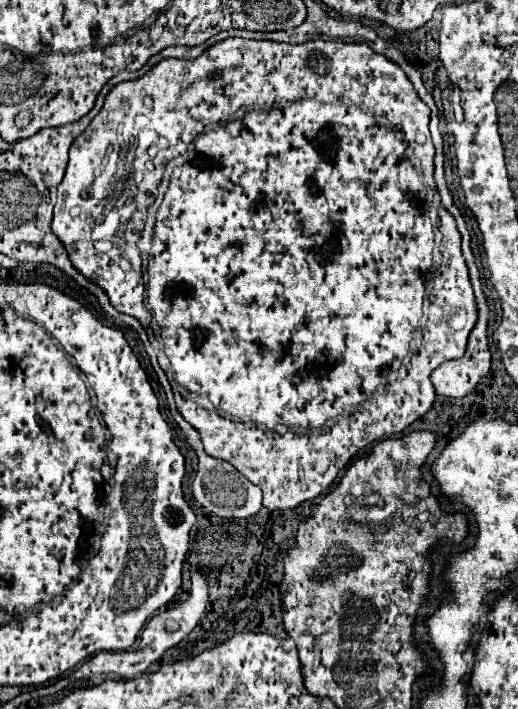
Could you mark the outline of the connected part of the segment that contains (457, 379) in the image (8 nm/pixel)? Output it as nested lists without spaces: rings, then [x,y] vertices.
[[[434,160],[436,164],[436,172],[434,172],[434,178],[436,178],[436,186],[438,186],[438,192],[440,192],[440,198],[442,198],[442,206],[454,216],[456,224],[458,224],[458,230],[462,234],[462,252],[464,252],[464,258],[466,258],[466,264],[470,268],[470,282],[472,282],[472,290],[474,290],[474,296],[476,296],[476,304],[478,304],[478,320],[476,320],[476,326],[472,328],[470,332],[470,338],[468,338],[468,346],[466,346],[466,354],[458,360],[448,360],[444,364],[440,364],[434,372],[432,372],[432,384],[434,384],[434,390],[438,396],[448,396],[448,398],[464,398],[470,390],[476,388],[476,384],[480,382],[482,376],[488,374],[490,370],[490,350],[488,350],[488,340],[486,340],[486,324],[488,324],[488,300],[482,292],[482,286],[480,286],[480,272],[476,268],[476,262],[474,262],[474,256],[472,256],[472,250],[470,250],[470,232],[466,230],[466,224],[464,224],[464,218],[460,214],[460,210],[454,206],[452,202],[452,194],[448,190],[448,184],[444,180],[444,160]]]

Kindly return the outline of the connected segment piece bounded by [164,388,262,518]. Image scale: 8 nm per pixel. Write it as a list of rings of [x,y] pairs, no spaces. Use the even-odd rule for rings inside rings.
[[[168,388],[164,392],[168,396],[168,408],[170,408],[174,420],[184,430],[188,444],[198,454],[198,472],[196,472],[196,478],[194,478],[194,484],[192,484],[194,498],[198,500],[198,504],[204,506],[208,514],[216,514],[216,516],[222,516],[222,518],[248,518],[248,516],[254,516],[262,508],[262,492],[260,492],[260,488],[256,488],[256,484],[252,484],[246,476],[236,472],[236,468],[232,468],[232,464],[228,464],[224,460],[216,460],[214,456],[208,456],[204,452],[204,446],[202,446],[202,440],[200,440],[200,432],[196,432],[196,428],[192,424],[188,424],[178,414],[178,408],[174,404],[172,388]]]

